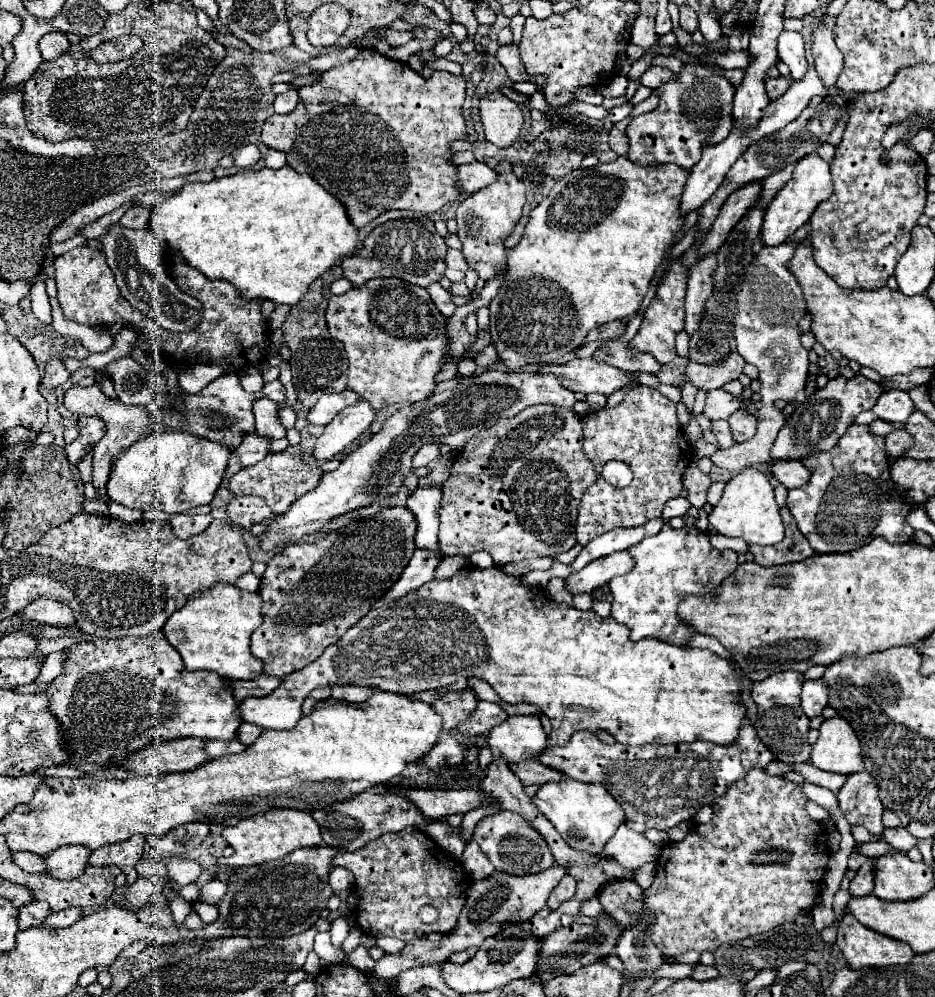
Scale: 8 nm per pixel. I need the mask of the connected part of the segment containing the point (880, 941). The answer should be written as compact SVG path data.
M848 914L838 924L836 944L852 970L908 964L914 958L914 952L906 942L898 942L864 928L854 916Z

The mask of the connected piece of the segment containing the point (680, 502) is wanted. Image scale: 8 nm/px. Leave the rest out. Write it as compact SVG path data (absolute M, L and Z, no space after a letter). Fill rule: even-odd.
M682 496L672 498L672 500L668 500L668 502L664 504L662 518L664 518L664 522L670 522L670 520L676 518L676 516L684 516L684 514L688 512L688 508L690 508L690 502L688 502L686 498L682 498Z

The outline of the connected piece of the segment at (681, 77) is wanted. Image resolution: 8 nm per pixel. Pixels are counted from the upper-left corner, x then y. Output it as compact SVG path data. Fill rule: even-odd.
M686 62L678 74L652 92L658 96L658 106L648 114L630 120L626 128L630 144L626 156L638 166L674 162L684 170L692 170L702 156L702 148L720 144L734 126L732 102L736 88L728 78L704 64Z

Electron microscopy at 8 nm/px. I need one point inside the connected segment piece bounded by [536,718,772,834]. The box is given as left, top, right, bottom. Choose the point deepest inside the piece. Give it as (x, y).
(658, 786)

